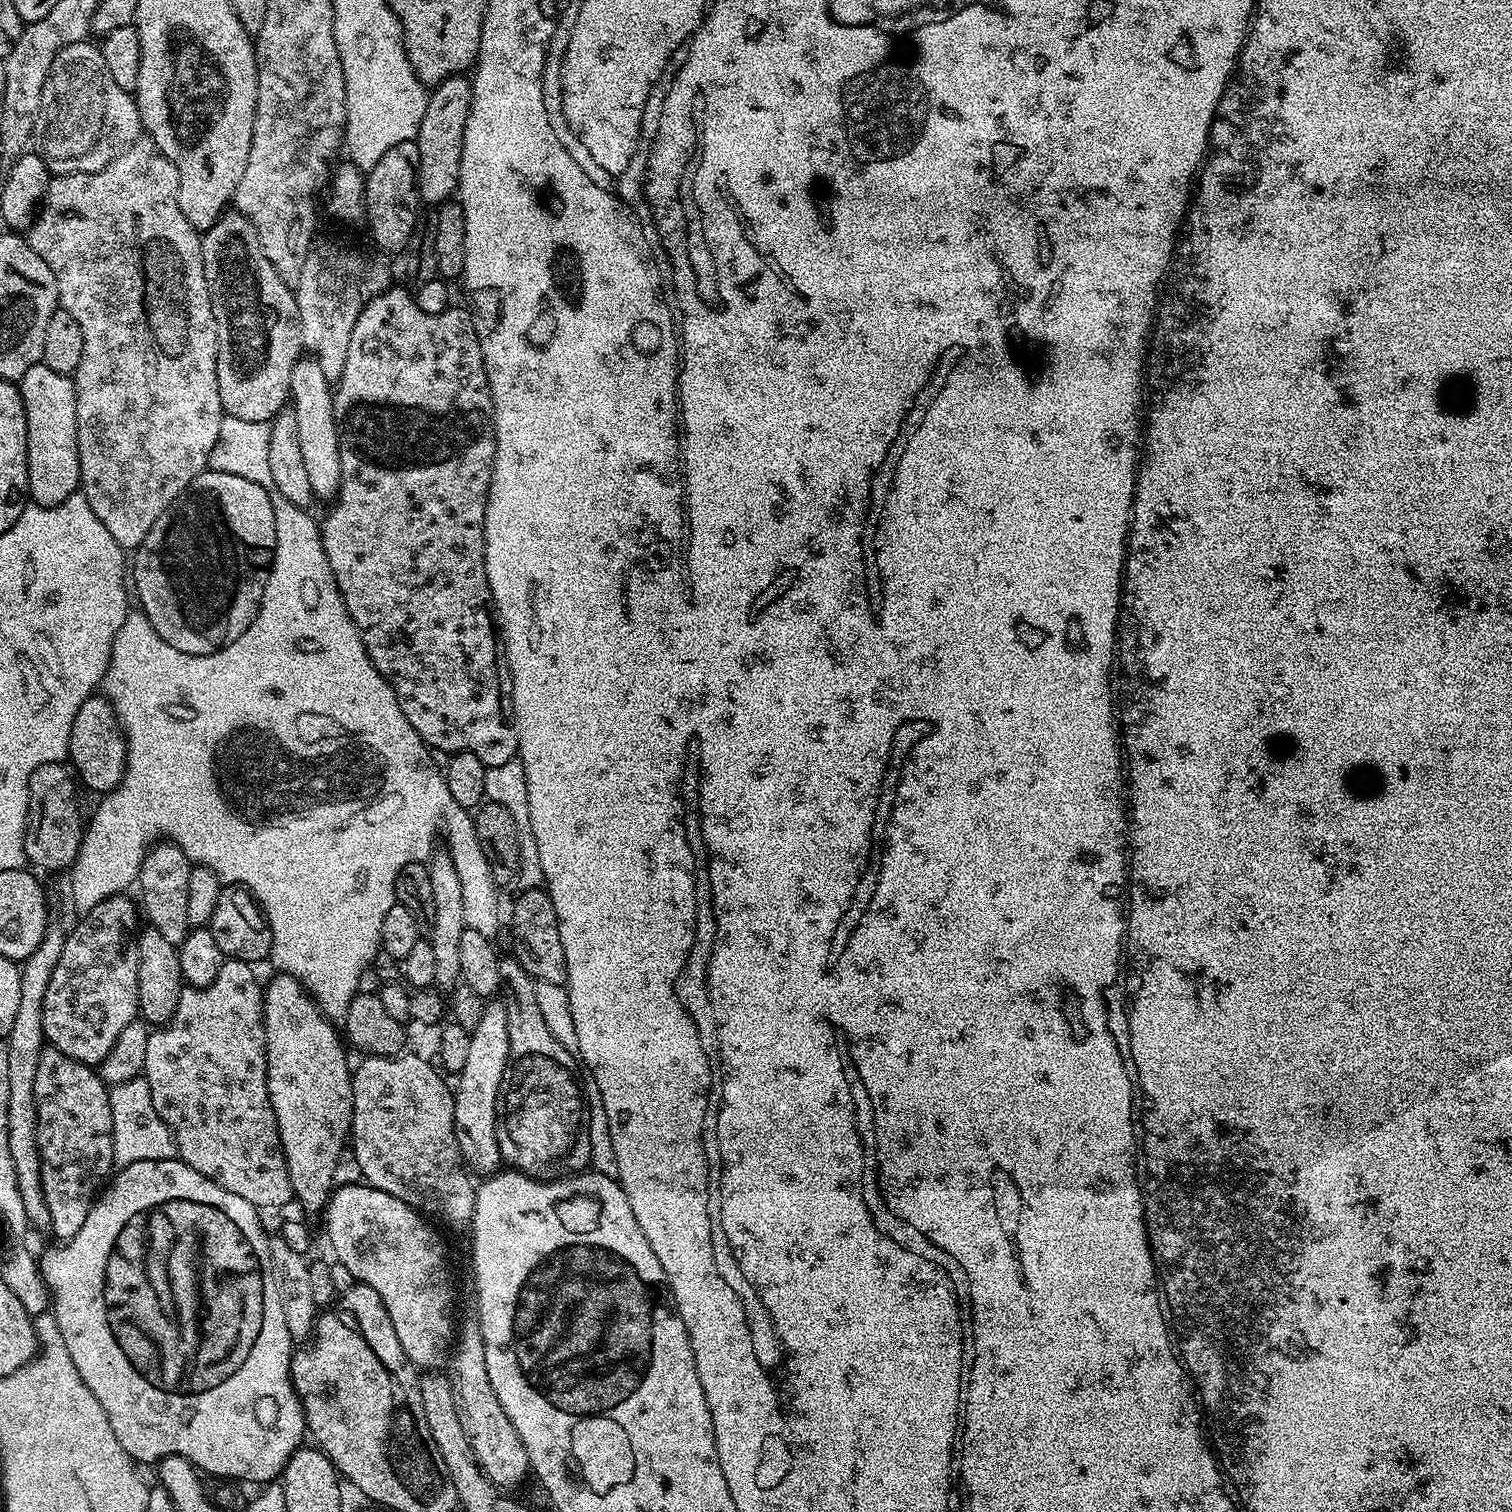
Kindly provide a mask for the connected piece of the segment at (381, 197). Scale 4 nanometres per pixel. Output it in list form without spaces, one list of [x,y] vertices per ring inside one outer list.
[[[415,140],[398,142],[398,146],[390,146],[382,158],[378,158],[378,166],[374,166],[364,178],[364,215],[366,225],[372,231],[372,240],[379,251],[384,254],[399,254],[408,245],[410,238],[418,227],[416,211],[422,208],[420,191],[418,190],[418,146]]]

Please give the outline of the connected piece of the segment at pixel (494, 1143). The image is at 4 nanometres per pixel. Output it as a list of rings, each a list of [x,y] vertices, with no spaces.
[[[500,998],[489,999],[482,1010],[481,1021],[471,1034],[466,1066],[462,1066],[457,1079],[460,1081],[454,1084],[454,1134],[465,1165],[477,1177],[487,1178],[502,1164],[496,1133],[496,1103],[500,1097],[502,1074],[506,1070],[509,1054],[507,1003],[503,999],[500,1001]]]

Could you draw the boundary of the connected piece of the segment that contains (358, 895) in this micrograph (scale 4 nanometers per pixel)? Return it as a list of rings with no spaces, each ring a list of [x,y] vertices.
[[[276,496],[272,505],[276,523],[276,551],[268,573],[266,590],[260,599],[260,609],[254,622],[250,622],[250,626],[246,626],[244,633],[234,642],[210,654],[186,654],[182,650],[174,650],[170,642],[163,640],[143,612],[129,611],[126,622],[122,622],[122,630],[118,630],[114,638],[110,662],[102,681],[102,692],[111,700],[124,739],[128,741],[124,777],[113,792],[103,793],[99,797],[100,805],[93,810],[89,820],[87,817],[84,837],[76,861],[70,869],[72,881],[68,888],[72,891],[72,904],[77,908],[77,913],[94,910],[94,906],[98,906],[98,902],[102,902],[107,896],[123,893],[131,884],[133,887],[139,881],[140,867],[153,844],[163,840],[174,843],[193,865],[214,870],[225,885],[246,888],[252,893],[272,931],[270,964],[276,967],[277,973],[296,979],[312,996],[324,1016],[333,1022],[340,1022],[343,1021],[350,1002],[361,991],[360,975],[369,971],[376,953],[381,951],[382,922],[390,906],[397,904],[396,879],[402,866],[425,863],[434,851],[432,843],[440,831],[444,831],[444,836],[448,839],[447,847],[451,849],[458,878],[462,878],[466,928],[495,937],[500,928],[500,896],[496,893],[498,883],[492,876],[492,865],[488,863],[475,832],[473,813],[458,806],[454,798],[450,798],[441,765],[432,761],[433,753],[428,745],[418,734],[418,730],[414,730],[414,726],[406,722],[402,706],[398,706],[398,698],[390,682],[386,682],[386,678],[378,674],[374,662],[370,662],[362,646],[362,638],[342,602],[336,579],[330,570],[330,562],[326,558],[320,537],[321,525],[311,516],[311,511],[286,502],[286,498]]]

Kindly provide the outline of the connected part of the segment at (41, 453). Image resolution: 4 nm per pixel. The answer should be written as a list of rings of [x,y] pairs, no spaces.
[[[44,363],[30,366],[18,382],[22,402],[26,410],[26,430],[28,431],[28,494],[31,503],[53,508],[80,486],[80,459],[78,458],[78,410],[76,409],[76,386],[71,375],[63,376],[58,370],[50,370]]]

